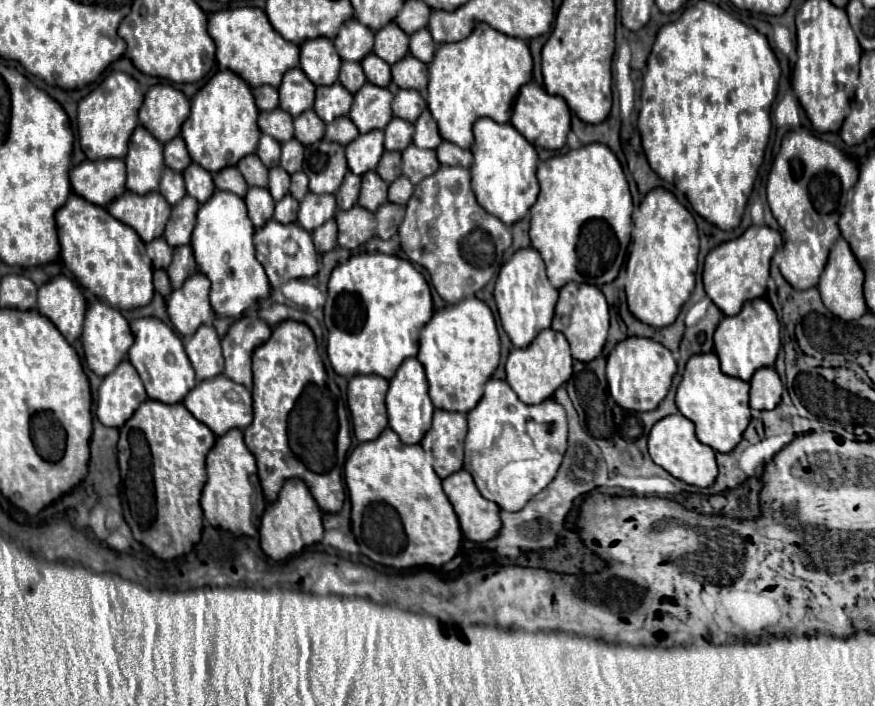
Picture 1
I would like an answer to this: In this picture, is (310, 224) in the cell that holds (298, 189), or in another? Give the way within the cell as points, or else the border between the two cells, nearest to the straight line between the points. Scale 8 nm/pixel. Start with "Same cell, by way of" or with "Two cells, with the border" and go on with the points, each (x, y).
Two cells, with the border (300, 201), (310, 191)

